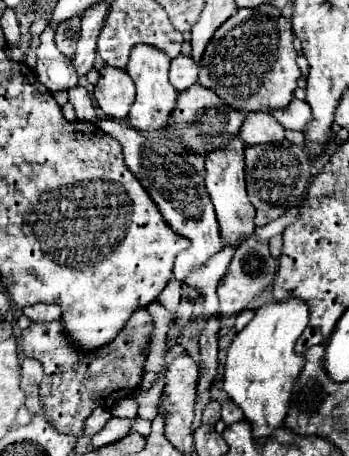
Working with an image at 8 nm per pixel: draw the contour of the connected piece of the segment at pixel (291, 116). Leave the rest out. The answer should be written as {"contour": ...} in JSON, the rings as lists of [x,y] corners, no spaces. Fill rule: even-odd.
{"contour":[[[294,98],[286,108],[280,110],[270,110],[270,114],[284,126],[290,130],[304,130],[306,124],[310,122],[312,114],[310,114],[310,106],[304,100]]]}

